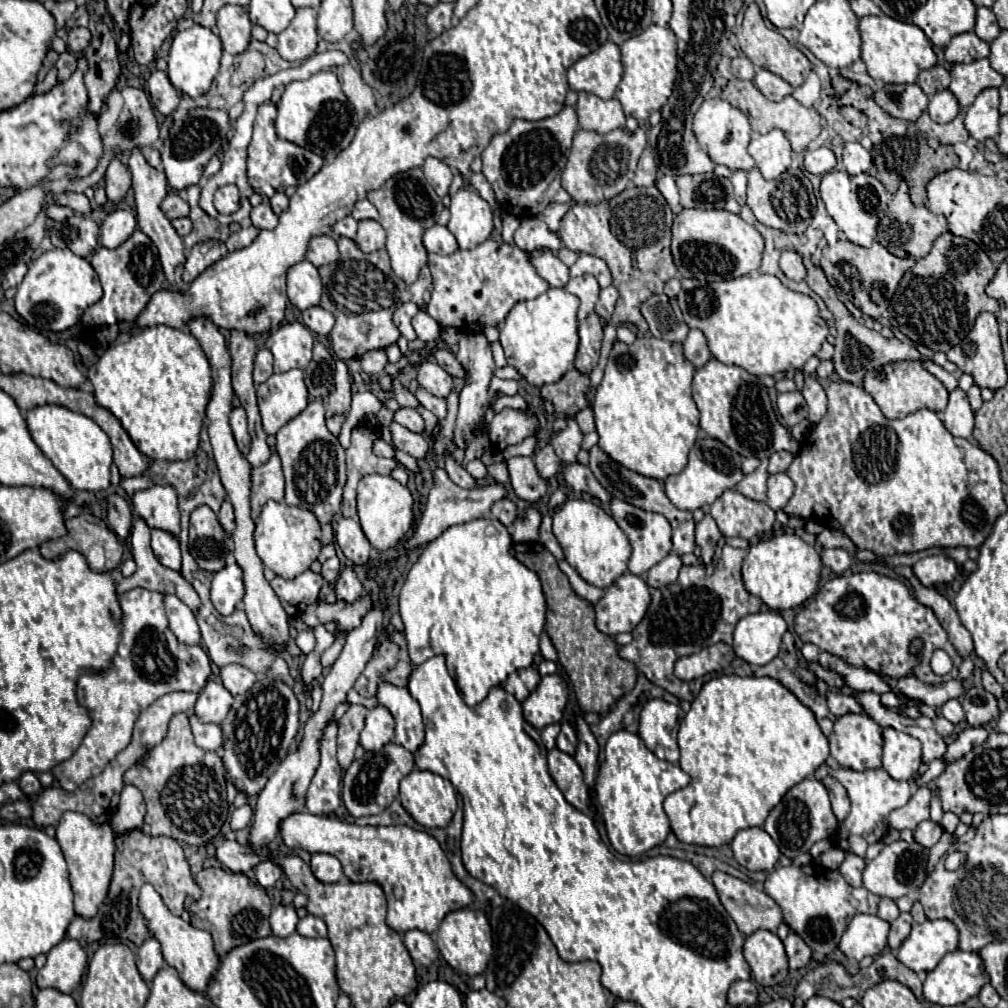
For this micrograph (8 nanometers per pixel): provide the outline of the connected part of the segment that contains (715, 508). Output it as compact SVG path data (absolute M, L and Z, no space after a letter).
M726 490L710 508L710 516L716 520L720 532L726 536L726 538L744 538L744 540L750 540L754 538L756 534L762 534L766 530L772 528L774 520L776 520L776 514L772 512L772 508L764 502L754 502L742 494L738 494L736 490Z

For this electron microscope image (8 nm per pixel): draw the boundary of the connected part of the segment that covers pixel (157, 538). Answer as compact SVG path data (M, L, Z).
M154 528L152 530L152 550L154 550L154 554L162 566L180 572L180 568L182 568L180 544L172 534Z

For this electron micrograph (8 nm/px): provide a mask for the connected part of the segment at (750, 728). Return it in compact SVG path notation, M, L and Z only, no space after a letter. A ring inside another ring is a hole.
M736 674L714 678L702 686L690 712L680 722L678 746L680 768L692 782L664 800L664 812L680 842L710 848L730 844L738 830L762 826L768 812L782 800L782 796L794 784L814 774L828 758L828 740L820 732L814 714L802 706L790 690L774 678Z

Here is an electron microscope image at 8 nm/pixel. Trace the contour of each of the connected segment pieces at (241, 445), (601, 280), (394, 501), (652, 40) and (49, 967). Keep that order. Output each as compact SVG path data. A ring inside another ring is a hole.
M234 408L232 414L230 414L230 426L232 426L232 432L234 432L234 438L236 438L236 444L238 444L238 450L242 454L248 454L250 450L250 436L248 436L248 430L246 430L246 414L244 414L244 408Z
M580 254L576 264L570 268L570 276L582 276L582 274L594 274L600 288L606 288L612 282L612 276L610 276L606 262L596 256L590 256L590 254Z
M370 474L364 476L358 484L358 516L362 530L370 544L376 550L388 550L394 548L398 542L402 542L408 534L408 530L414 524L414 498L406 486L402 486L398 480L392 476L382 476L382 474Z
M652 24L642 34L626 40L620 46L624 74L616 90L616 98L620 100L624 114L636 118L638 122L646 122L650 112L660 110L668 96L672 94L676 80L676 38L674 32L666 26Z
M64 938L48 952L48 962L38 970L38 988L58 988L70 994L82 980L88 954L78 940Z

